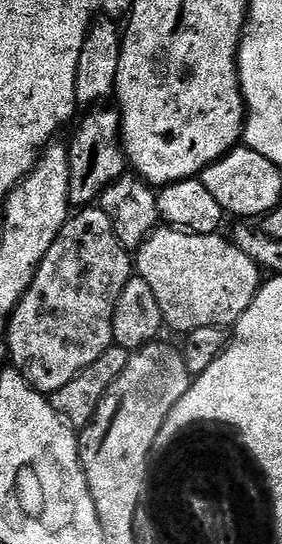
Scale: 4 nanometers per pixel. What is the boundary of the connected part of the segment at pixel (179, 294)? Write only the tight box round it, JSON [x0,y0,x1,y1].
[136,226,264,334]

